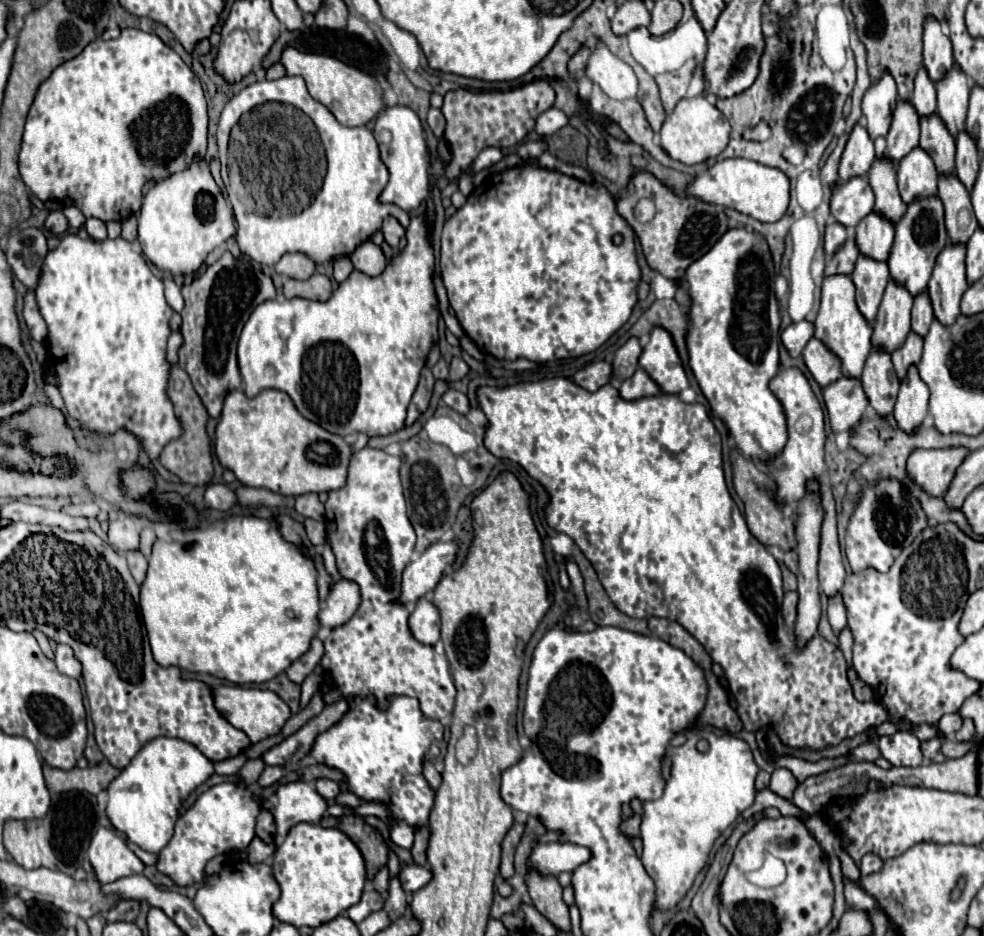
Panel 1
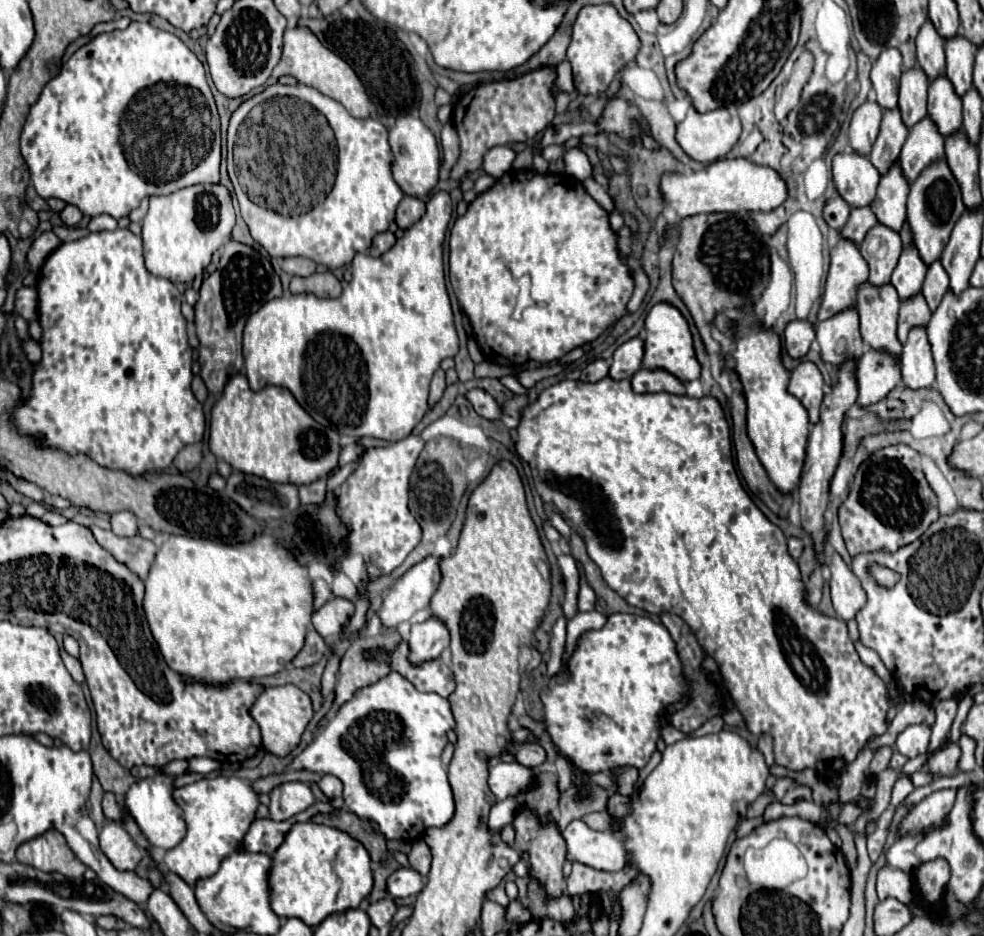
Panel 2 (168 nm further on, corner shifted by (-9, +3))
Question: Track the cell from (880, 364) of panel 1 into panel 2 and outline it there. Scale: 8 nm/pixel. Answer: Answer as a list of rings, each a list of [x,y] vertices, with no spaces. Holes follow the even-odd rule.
[[[861,283],[857,289],[857,311],[861,317],[861,337],[875,349],[889,349],[901,357],[903,345],[897,339],[899,295],[891,283]]]

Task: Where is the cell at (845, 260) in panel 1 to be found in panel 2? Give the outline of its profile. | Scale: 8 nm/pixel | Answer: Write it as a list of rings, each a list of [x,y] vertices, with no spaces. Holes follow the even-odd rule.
[[[853,207],[851,215],[845,223],[845,227],[841,229],[841,233],[845,233],[845,237],[853,237],[853,241],[861,243],[865,233],[877,223],[875,213],[871,211],[871,207]]]

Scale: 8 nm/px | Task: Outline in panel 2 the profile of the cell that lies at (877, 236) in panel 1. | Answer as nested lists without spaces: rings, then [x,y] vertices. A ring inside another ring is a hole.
[[[895,161],[885,175],[881,175],[877,195],[871,203],[873,213],[877,215],[877,221],[883,225],[889,225],[895,231],[901,231],[901,225],[907,219],[907,195],[909,195],[909,183],[903,177],[901,163]]]

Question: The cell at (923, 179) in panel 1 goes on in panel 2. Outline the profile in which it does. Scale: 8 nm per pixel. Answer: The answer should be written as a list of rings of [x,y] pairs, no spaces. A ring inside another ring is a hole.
[[[925,115],[921,121],[909,127],[909,135],[899,159],[901,167],[905,169],[905,177],[909,177],[909,183],[913,183],[919,177],[921,169],[925,169],[925,165],[931,165],[943,155],[943,135],[937,131],[935,121]]]

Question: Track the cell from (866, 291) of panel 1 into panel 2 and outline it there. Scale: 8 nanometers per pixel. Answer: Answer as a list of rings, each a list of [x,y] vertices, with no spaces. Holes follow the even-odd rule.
[[[877,223],[859,243],[861,255],[869,265],[869,281],[873,285],[885,285],[891,279],[891,273],[897,265],[897,257],[901,255],[901,237],[897,231]]]

